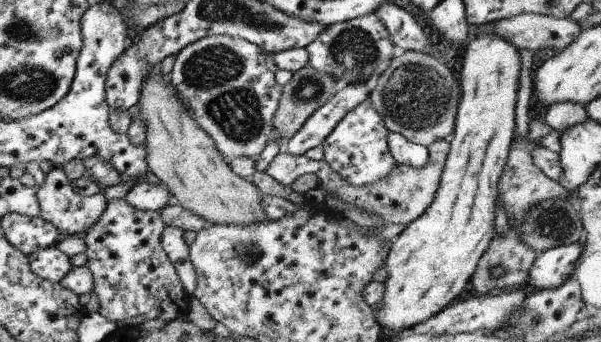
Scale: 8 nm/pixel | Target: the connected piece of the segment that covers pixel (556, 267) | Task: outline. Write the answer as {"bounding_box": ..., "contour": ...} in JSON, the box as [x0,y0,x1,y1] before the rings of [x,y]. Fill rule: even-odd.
{"bounding_box":[527,244,583,290],"contour":[[[583,244],[561,245],[538,254],[531,269],[527,287],[532,290],[556,289],[576,270],[576,265],[583,255]]]}

